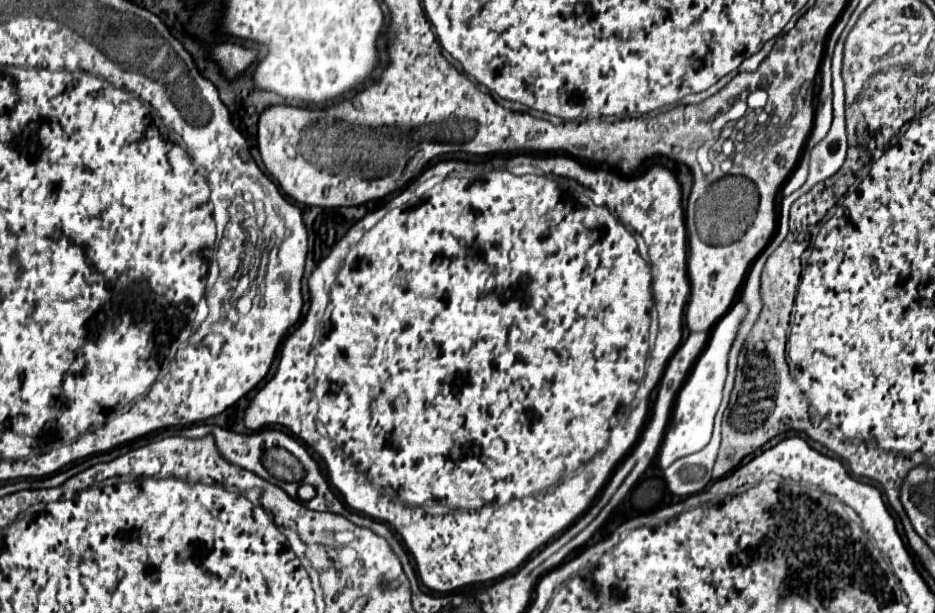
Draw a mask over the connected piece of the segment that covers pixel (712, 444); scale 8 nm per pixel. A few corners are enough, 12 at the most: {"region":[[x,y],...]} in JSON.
{"region":[[723,409],[707,447],[663,471],[673,495],[695,495],[713,481]]}

